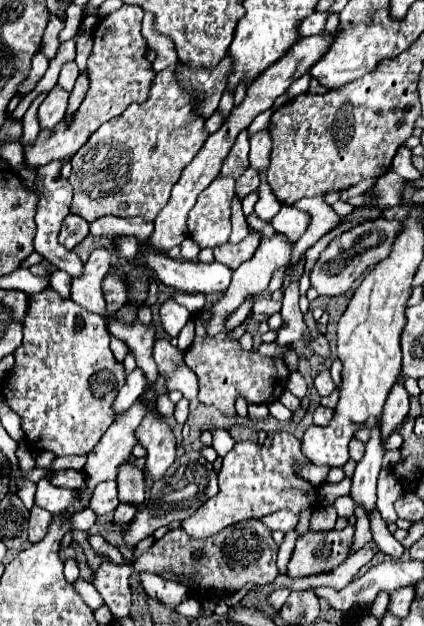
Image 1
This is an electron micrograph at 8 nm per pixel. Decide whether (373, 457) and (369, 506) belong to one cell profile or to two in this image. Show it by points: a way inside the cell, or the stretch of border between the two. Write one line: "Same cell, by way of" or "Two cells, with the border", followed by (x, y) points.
Same cell, by way of (371, 481)

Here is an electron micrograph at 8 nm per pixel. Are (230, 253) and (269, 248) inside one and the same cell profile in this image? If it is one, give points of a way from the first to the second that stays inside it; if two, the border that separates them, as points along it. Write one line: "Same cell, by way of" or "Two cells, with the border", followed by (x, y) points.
Two cells, with the border (232, 271), (235, 271), (241, 264), (244, 264), (253, 257), (262, 237)

